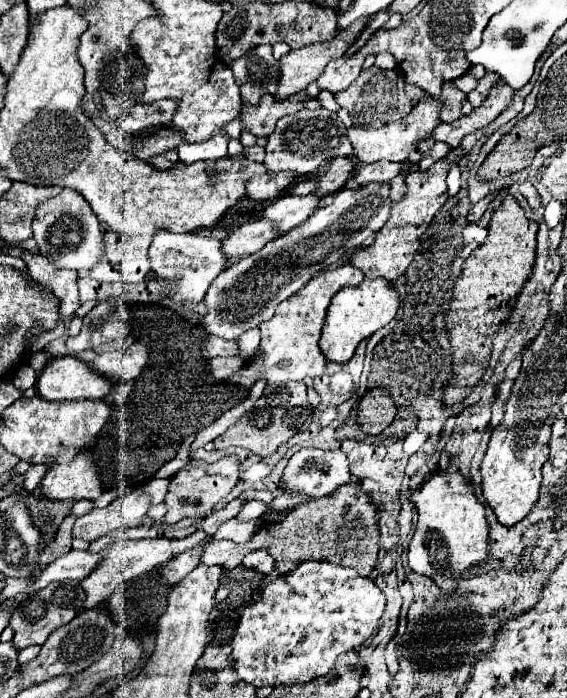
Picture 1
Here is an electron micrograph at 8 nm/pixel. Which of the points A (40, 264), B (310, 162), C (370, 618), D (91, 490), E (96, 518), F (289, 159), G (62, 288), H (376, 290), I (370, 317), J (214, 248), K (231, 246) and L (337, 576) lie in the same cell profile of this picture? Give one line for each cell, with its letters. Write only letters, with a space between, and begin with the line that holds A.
A G
B F
C L
D
E
H I
J
K

